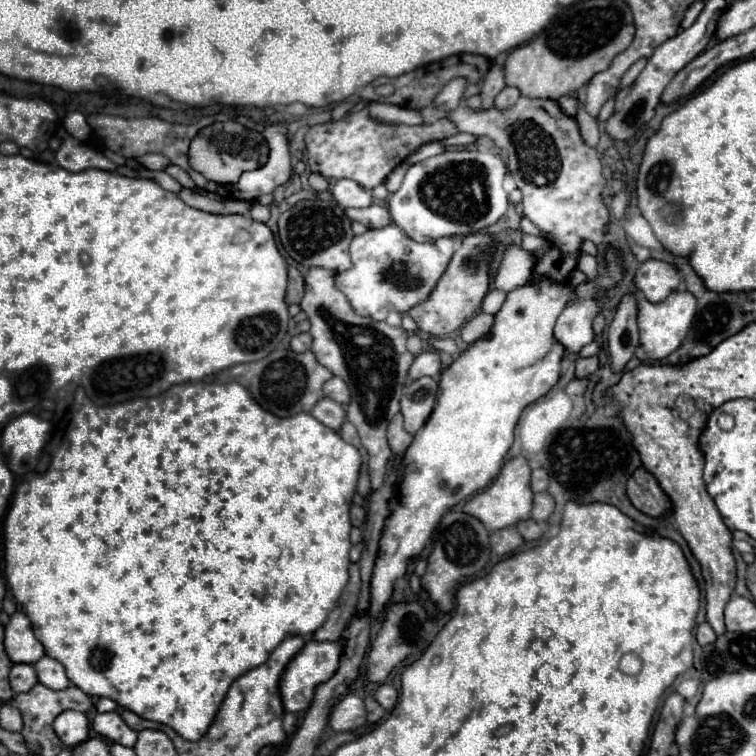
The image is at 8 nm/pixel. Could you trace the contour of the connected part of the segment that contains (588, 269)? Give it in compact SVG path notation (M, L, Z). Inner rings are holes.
M580 253L578 257L578 269L582 273L586 273L588 277L594 277L596 275L596 257L594 255L588 255L588 253Z

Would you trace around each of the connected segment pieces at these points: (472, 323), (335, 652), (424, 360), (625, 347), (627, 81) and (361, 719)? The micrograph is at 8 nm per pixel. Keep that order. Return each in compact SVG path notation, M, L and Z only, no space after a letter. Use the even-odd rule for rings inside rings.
M478 313L476 317L472 317L462 329L460 329L460 337L466 341L466 343L474 343L476 339L484 337L490 327L494 323L494 315L488 315L488 313Z
M308 641L302 651L290 661L290 665L286 667L282 679L280 679L280 693L282 693L282 703L286 711L298 713L310 707L312 697L314 697L314 689L328 681L332 677L332 673L338 669L338 661L340 661L340 653L342 653L342 641Z
M428 349L428 351L422 351L420 355L416 355L416 359L408 371L408 375L412 379L420 379L424 375L434 377L438 373L440 373L440 355L434 349Z
M626 293L608 329L612 369L620 371L630 361L636 347L638 347L638 301L632 293Z
M640 59L640 61L636 61L626 73L624 73L624 77L622 77L622 81L620 81L620 87L618 87L618 91L620 89L626 89L626 87L630 87L632 83L634 83L634 79L638 77L638 73L644 69L644 65L646 65L646 59Z
M346 695L330 713L330 727L334 731L350 731L366 723L366 709L358 695Z

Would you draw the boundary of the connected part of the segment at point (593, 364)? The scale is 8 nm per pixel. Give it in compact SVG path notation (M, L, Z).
M578 357L576 361L576 377L588 377L598 369L598 357Z

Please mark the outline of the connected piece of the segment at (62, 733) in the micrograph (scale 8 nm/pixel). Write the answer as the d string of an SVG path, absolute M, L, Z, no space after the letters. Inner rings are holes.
M64 711L54 721L54 731L68 747L76 747L88 739L88 719L80 711Z

